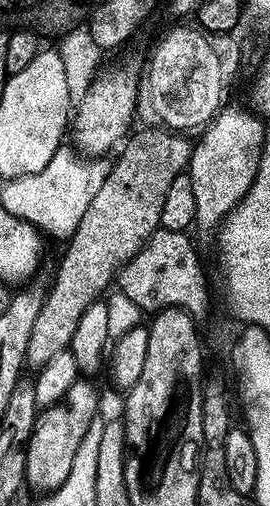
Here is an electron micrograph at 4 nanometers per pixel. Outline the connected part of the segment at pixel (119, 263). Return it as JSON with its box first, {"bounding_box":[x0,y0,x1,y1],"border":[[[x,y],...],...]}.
{"bounding_box":[27,126,193,370],"border":[[[146,126],[140,129],[122,145],[123,153],[108,167],[101,190],[93,194],[89,210],[85,210],[81,222],[77,222],[77,230],[64,247],[68,248],[59,260],[55,281],[50,281],[41,314],[37,314],[33,334],[29,334],[27,364],[35,370],[43,368],[53,354],[69,348],[81,314],[112,287],[124,266],[161,228],[161,206],[165,206],[169,185],[173,178],[188,171],[193,144],[183,137],[186,135],[182,131]]]}

